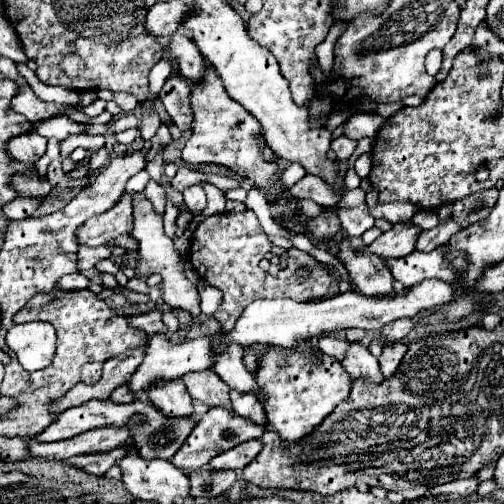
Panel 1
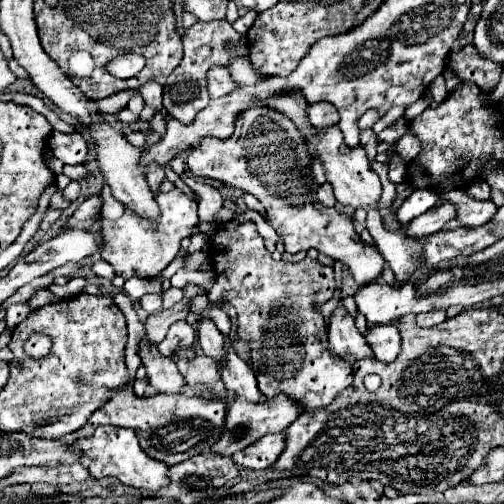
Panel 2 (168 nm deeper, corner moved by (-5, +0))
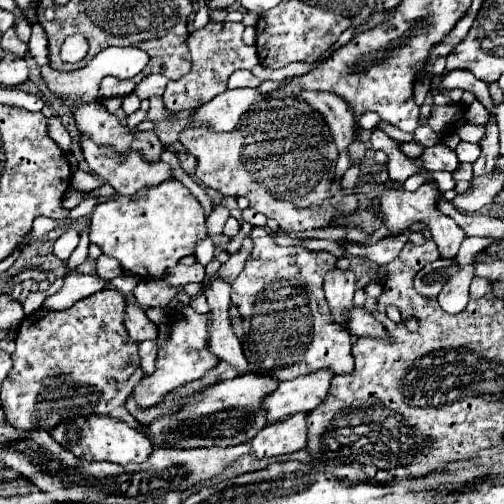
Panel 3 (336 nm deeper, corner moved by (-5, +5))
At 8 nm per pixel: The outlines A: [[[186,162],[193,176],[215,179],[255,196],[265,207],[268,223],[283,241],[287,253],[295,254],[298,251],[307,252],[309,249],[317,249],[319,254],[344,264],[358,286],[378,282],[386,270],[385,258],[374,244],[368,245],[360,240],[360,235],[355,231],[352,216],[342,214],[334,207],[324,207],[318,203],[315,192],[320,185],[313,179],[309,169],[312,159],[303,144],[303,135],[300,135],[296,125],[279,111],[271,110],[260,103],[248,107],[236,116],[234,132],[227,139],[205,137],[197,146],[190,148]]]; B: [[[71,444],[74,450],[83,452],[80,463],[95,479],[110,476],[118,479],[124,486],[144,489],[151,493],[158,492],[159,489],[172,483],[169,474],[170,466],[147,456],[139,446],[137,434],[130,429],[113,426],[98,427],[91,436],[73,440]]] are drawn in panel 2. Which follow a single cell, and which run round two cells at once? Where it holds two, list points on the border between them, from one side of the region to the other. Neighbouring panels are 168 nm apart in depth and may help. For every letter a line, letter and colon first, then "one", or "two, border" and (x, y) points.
A: one
B: one

